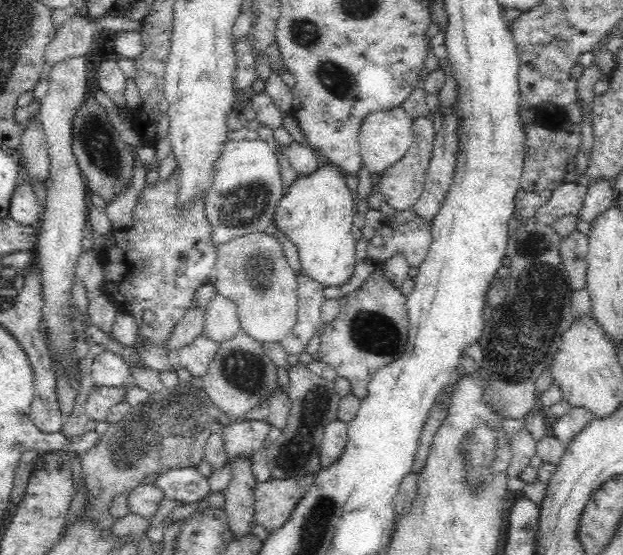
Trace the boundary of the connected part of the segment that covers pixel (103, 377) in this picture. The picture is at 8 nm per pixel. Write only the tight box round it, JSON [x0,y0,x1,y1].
[91,351,131,387]

